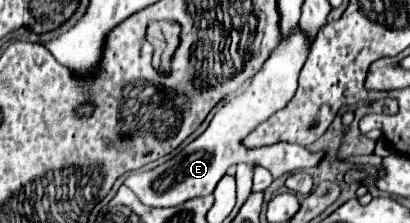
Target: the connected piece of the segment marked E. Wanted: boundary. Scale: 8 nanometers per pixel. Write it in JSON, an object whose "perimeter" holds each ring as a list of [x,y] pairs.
{"perimeter":[[[301,29],[293,31],[269,55],[269,59],[263,63],[259,73],[251,79],[251,85],[247,87],[247,91],[223,101],[223,105],[217,109],[215,117],[211,119],[211,123],[203,135],[199,135],[179,155],[165,161],[163,165],[151,169],[151,171],[145,171],[145,173],[129,175],[125,179],[125,185],[139,197],[141,203],[145,203],[149,207],[173,207],[173,205],[181,205],[193,197],[205,197],[205,195],[213,193],[215,185],[225,175],[229,165],[237,165],[241,161],[263,165],[265,169],[271,171],[273,179],[277,179],[285,173],[299,171],[299,169],[315,167],[325,157],[323,151],[313,153],[301,145],[291,145],[291,143],[275,143],[275,145],[259,147],[259,149],[245,149],[241,145],[241,139],[247,133],[251,133],[253,127],[263,123],[267,117],[271,117],[275,111],[283,109],[291,101],[291,97],[295,95],[295,89],[297,89],[299,71],[307,61],[309,49],[311,49],[311,39]]]}

